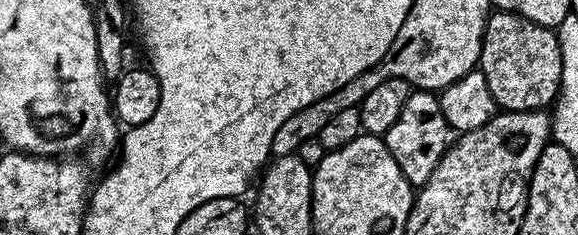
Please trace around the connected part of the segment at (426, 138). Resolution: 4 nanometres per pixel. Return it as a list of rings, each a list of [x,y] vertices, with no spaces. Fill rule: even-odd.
[[[412,90],[397,121],[393,121],[393,129],[389,129],[385,136],[389,153],[393,153],[393,161],[397,161],[397,169],[405,173],[412,188],[425,186],[433,177],[433,169],[437,169],[449,146],[447,135],[449,136],[449,128],[445,113],[441,113],[438,94],[433,91]]]

